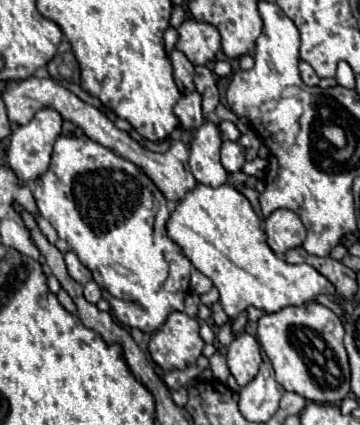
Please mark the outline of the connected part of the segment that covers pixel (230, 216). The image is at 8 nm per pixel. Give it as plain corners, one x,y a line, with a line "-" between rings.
198,182
196,188
188,190
184,198
174,204
166,230
188,260
218,288
220,304
230,320
248,306
278,312
286,306
312,304
318,294
336,294
334,286
316,268
308,264
288,264
270,250
262,220
248,198
228,184
210,188

